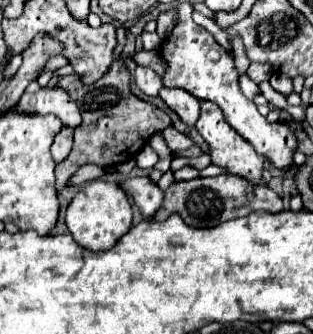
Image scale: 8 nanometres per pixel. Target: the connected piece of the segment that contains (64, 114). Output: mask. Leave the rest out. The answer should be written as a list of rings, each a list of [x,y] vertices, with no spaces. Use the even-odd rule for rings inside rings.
[[[42,87],[36,93],[24,93],[18,101],[18,109],[24,113],[52,113],[68,127],[80,125],[80,111],[64,89]]]

